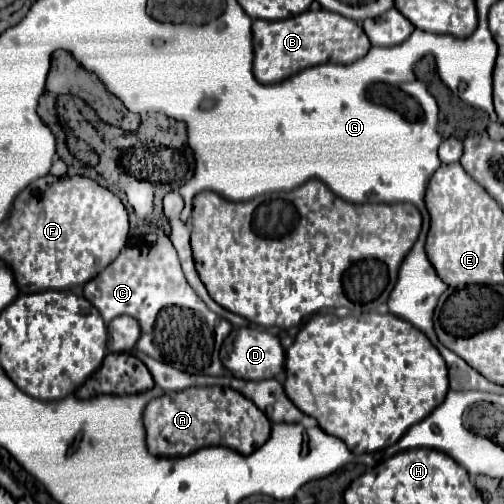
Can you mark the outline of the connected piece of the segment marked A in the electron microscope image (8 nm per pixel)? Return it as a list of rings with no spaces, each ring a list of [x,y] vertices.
[[[222,386],[188,388],[154,398],[144,410],[144,426],[148,450],[160,458],[188,456],[206,446],[226,446],[248,456],[268,440],[272,428],[268,418],[256,408],[256,404],[252,404],[252,400]]]

